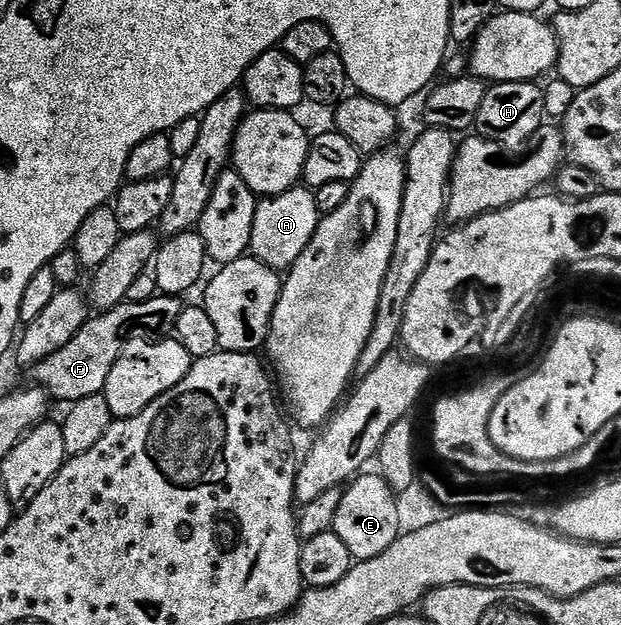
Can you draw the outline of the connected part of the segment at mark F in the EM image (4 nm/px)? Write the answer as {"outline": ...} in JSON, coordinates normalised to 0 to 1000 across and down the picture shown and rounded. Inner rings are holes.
{"outline":[[[256,469],[230,485],[201,483],[182,491],[179,498],[153,502],[138,512],[129,533],[122,533],[122,539],[116,539],[116,546],[110,546],[103,558],[90,558],[84,571],[71,571],[71,578],[55,582],[53,611],[92,643],[95,638],[101,648],[121,645],[135,635],[166,630],[174,597],[180,597],[180,584],[187,584],[205,549],[214,542],[272,538],[280,528],[280,515],[290,507],[295,490],[291,477]]]}

